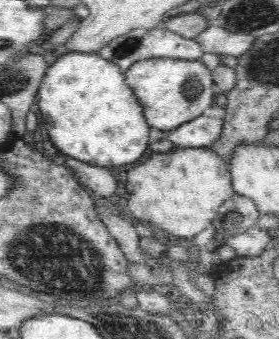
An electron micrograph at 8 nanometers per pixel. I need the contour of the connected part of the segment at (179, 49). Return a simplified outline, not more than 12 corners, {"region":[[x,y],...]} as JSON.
{"region":[[135,28],[98,52],[125,73],[147,58],[201,60],[197,41]]}

